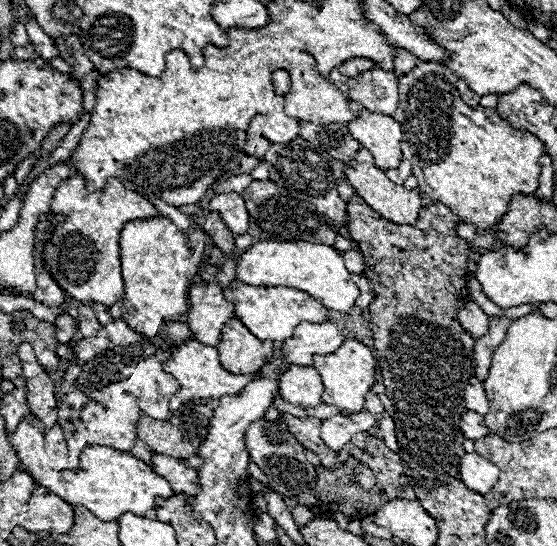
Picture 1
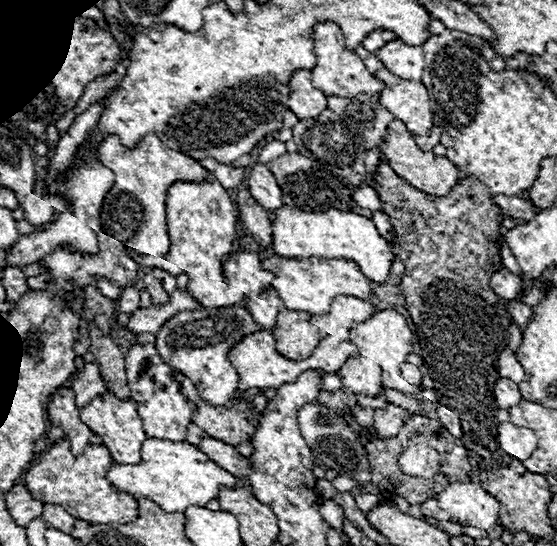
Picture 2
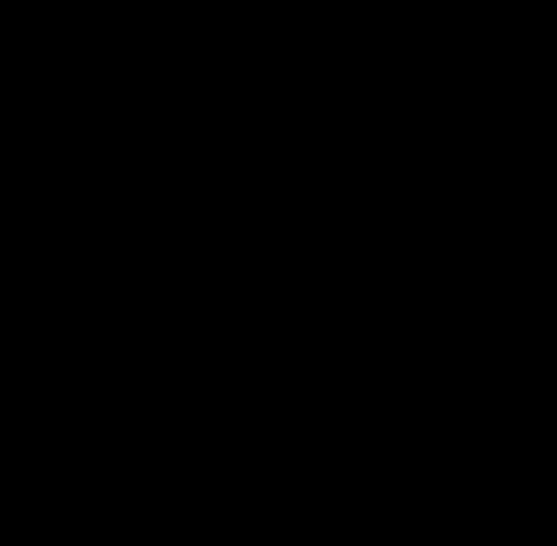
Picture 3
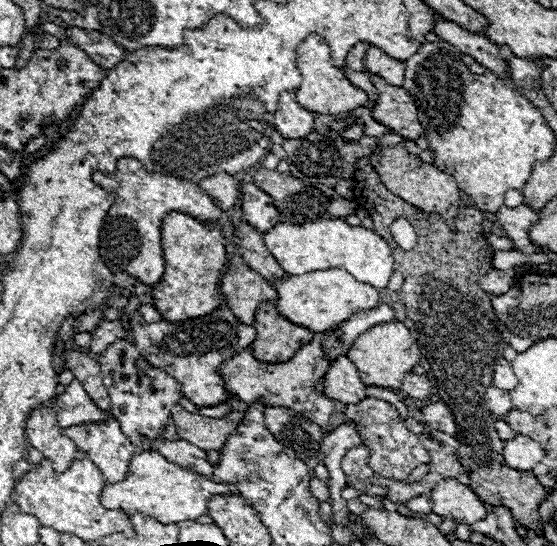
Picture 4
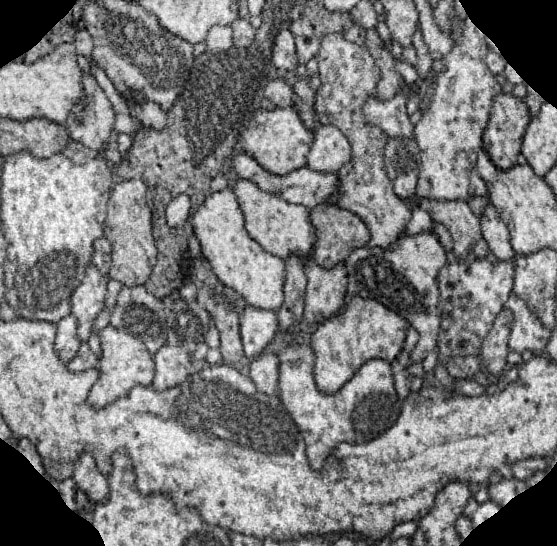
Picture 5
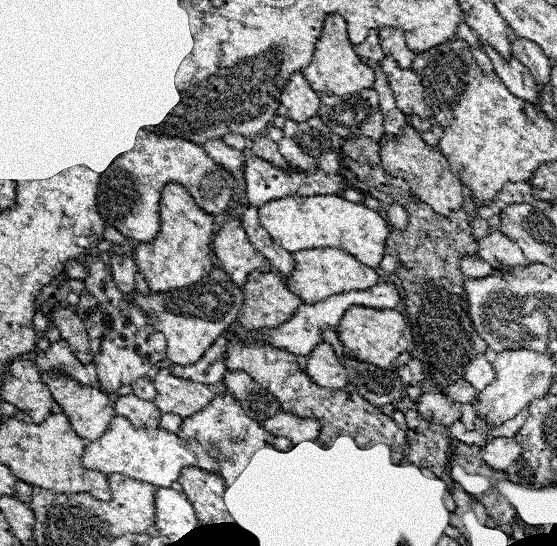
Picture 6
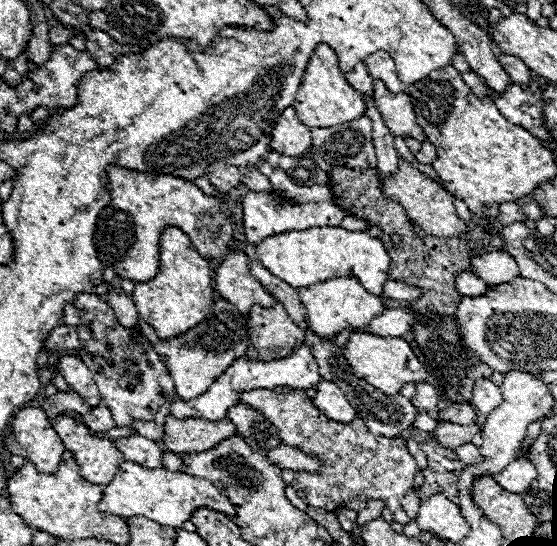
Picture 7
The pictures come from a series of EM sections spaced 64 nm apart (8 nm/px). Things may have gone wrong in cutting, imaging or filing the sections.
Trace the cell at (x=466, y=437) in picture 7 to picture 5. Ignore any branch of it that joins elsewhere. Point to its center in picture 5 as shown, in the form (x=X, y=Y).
(x=285, y=53)

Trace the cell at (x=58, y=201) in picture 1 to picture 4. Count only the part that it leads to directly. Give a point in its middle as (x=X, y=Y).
(x=132, y=239)

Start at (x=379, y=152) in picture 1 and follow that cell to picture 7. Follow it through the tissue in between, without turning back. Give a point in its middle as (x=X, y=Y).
(x=396, y=109)

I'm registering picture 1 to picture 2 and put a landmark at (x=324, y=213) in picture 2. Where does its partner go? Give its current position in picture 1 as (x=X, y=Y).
(x=295, y=240)

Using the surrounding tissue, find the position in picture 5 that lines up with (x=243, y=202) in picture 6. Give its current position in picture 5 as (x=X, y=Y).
(x=281, y=326)

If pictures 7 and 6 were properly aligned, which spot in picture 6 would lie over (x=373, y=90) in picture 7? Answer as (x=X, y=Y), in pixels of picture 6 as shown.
(x=385, y=62)

